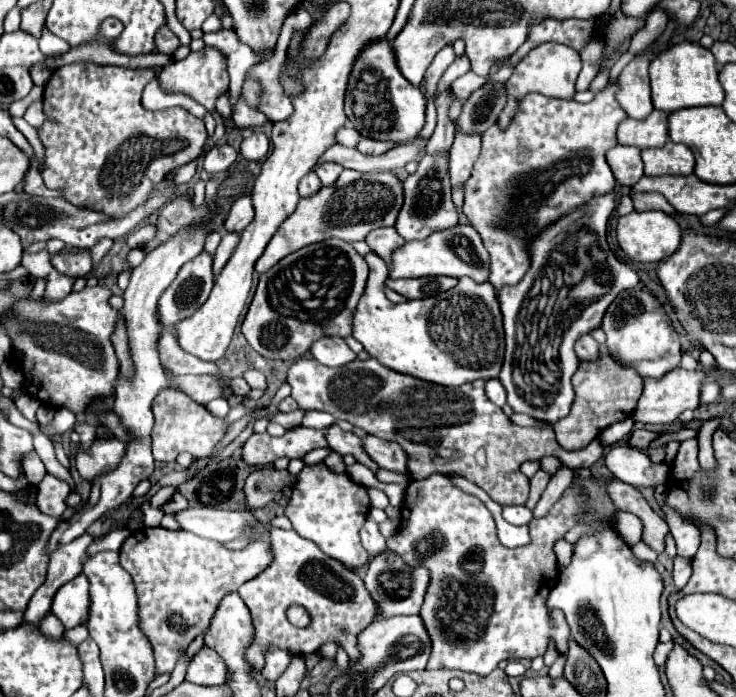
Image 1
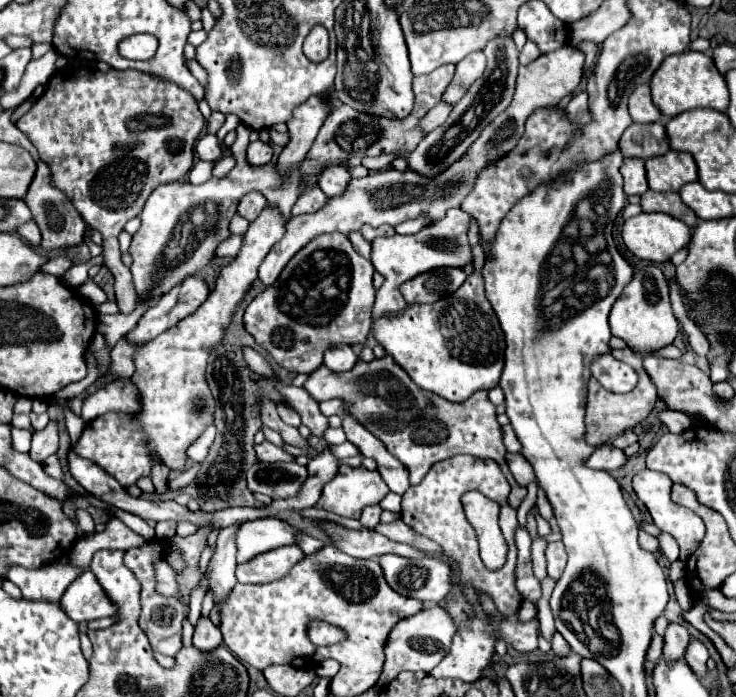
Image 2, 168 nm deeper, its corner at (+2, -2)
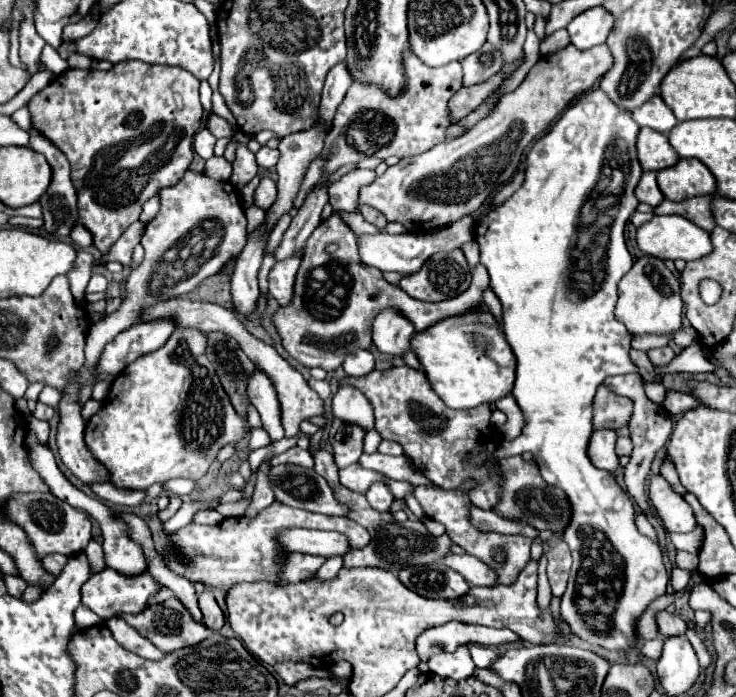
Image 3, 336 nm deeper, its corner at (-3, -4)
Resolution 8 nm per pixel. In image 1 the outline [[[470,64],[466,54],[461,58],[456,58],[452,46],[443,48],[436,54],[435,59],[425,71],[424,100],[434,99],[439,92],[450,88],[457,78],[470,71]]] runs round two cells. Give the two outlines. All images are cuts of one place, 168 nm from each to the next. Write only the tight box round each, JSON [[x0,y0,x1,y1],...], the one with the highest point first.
[[423,46,455,101],[435,54,471,96]]

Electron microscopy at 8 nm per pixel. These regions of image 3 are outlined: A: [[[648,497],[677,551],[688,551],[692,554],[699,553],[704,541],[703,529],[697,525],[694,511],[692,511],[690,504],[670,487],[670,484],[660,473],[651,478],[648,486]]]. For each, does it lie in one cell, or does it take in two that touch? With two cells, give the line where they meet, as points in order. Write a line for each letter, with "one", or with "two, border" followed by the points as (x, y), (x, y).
A: two, border (696, 524), (692, 529), (684, 533), (671, 532), (669, 534)

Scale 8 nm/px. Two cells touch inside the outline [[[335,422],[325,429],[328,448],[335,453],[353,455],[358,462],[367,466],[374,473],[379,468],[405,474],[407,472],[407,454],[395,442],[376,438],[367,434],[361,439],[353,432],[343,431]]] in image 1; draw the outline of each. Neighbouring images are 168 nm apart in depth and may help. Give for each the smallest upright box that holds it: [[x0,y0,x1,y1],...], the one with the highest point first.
[[324,422,379,473],[361,434,408,474]]

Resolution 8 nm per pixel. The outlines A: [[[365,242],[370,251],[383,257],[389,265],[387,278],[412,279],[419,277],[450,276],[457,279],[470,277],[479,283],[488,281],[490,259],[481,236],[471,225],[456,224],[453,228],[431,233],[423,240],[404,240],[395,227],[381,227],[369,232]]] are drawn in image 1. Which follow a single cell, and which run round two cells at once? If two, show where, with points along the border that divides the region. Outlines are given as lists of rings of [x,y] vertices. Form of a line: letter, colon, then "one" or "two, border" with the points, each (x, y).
A: two, border (405, 241), (391, 253), (389, 264)

